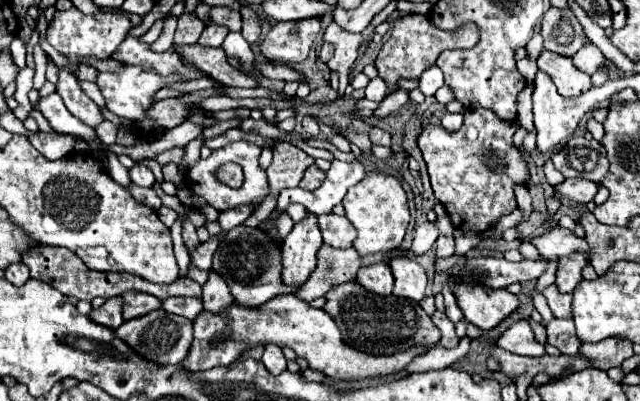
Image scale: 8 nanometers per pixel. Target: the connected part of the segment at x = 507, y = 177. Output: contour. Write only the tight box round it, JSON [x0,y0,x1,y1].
[417,108,527,233]

